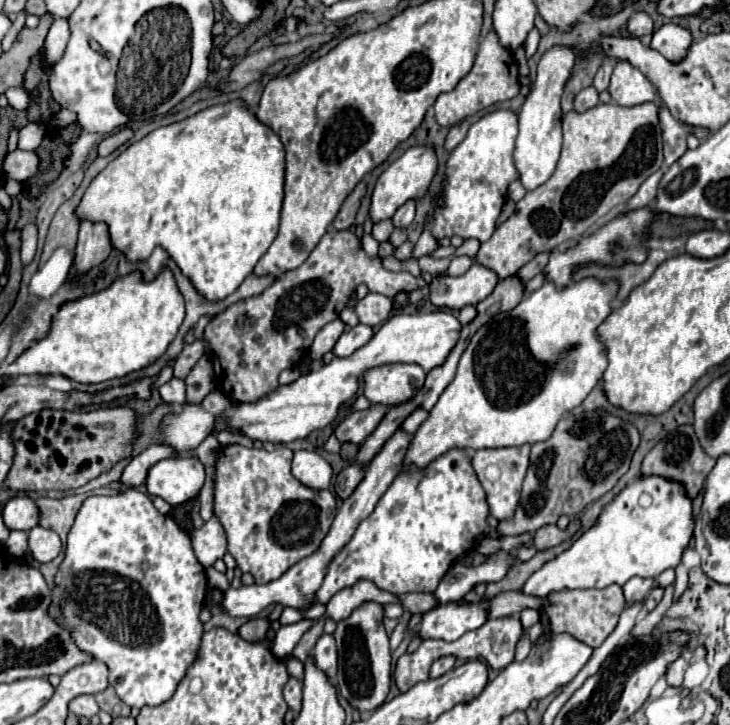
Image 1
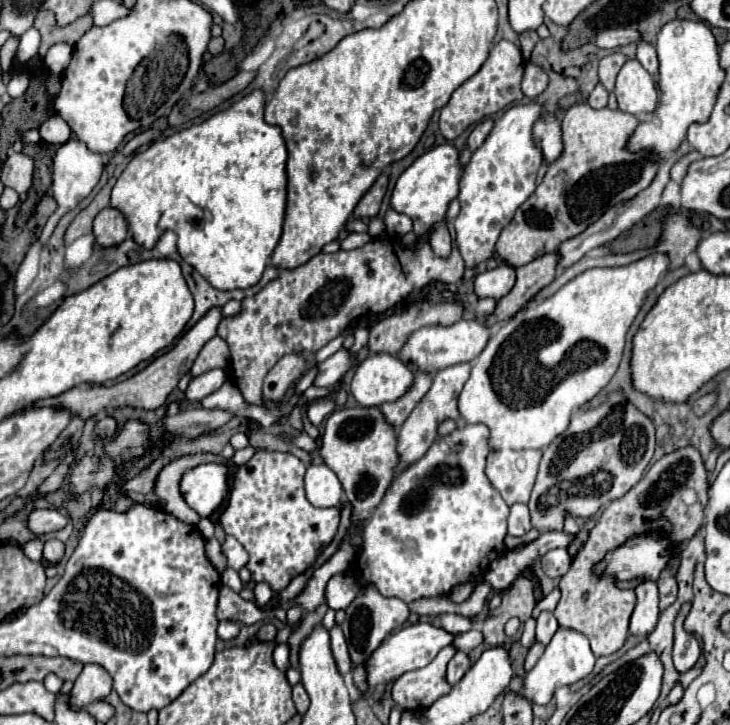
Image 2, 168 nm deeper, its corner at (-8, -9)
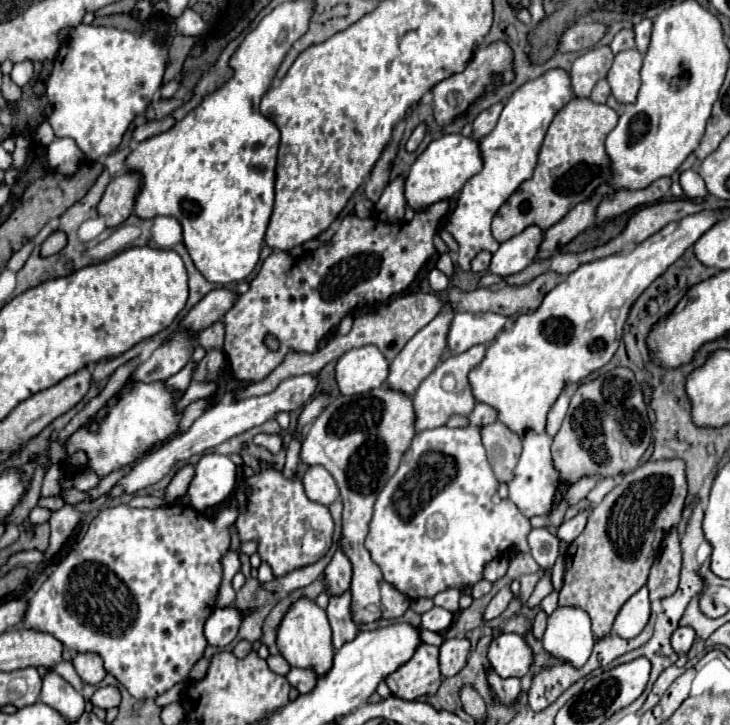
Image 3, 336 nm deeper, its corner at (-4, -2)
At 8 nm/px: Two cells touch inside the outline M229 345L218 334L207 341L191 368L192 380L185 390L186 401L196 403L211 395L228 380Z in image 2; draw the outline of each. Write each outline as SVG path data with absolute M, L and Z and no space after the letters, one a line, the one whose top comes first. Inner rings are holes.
M218 334L207 341L200 350L197 359L194 360L191 368L192 377L197 377L210 369L221 368L226 371L230 367L229 345Z
M221 368L210 369L210 371L205 371L197 377L193 377L187 387L188 389L185 390L186 401L200 402L207 395L211 395L211 393L220 389L228 378L227 371Z

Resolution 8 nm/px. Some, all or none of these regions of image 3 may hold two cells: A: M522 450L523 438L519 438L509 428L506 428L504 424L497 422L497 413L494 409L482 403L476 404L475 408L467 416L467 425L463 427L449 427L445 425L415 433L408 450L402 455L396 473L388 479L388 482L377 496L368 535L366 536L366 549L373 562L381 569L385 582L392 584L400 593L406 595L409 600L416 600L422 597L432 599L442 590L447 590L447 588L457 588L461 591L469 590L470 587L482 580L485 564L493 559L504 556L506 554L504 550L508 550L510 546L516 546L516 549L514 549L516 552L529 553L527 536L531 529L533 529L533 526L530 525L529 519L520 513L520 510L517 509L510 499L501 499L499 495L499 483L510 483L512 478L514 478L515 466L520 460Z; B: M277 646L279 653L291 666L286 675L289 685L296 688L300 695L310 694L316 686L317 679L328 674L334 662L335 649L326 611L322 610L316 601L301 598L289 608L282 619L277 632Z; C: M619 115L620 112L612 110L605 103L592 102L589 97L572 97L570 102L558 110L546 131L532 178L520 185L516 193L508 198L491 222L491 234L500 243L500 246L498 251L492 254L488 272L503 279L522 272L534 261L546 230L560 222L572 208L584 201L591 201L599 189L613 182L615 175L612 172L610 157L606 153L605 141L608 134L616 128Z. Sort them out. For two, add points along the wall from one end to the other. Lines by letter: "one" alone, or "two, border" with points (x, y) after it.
A: two, border (496, 422), (487, 424), (480, 434), (486, 461), (499, 482)
B: two, border (291, 668), (309, 668), (317, 678)
C: two, border (542, 233), (535, 225), (529, 225), (520, 233), (500, 243)

